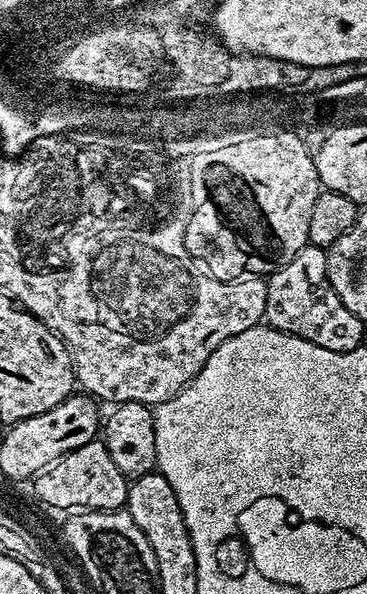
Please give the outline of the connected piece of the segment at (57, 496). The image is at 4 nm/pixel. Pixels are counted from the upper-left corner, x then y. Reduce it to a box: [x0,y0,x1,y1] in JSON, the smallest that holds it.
[36,441,130,511]

